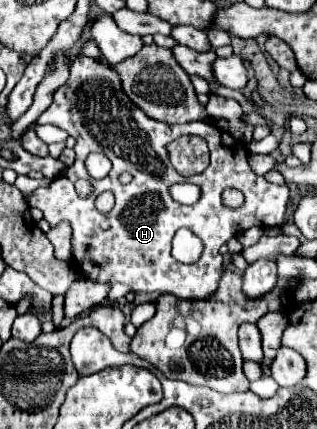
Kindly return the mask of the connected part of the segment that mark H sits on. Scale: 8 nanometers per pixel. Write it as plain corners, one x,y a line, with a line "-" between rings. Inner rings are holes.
80,55
70,71
72,77
72,85
62,85
56,93
54,93
54,101
52,105
40,115
38,123
50,123
56,127
62,127
64,131
68,131
68,135
72,135
76,139
74,151
76,151
76,159
74,163
66,169
66,175
56,177
50,185
40,187
32,193
32,197
28,199
30,207
38,207
44,213
44,219
50,223
50,227
56,227
56,223
60,223
62,219
68,219
72,225
72,261
74,267
78,269
78,273
94,283
124,283
130,289
134,289
134,293
172,293
180,299
192,299
192,297
206,297
210,293
216,291
218,287
218,279
222,275
222,255
218,253
220,245
228,243
232,237
238,237
240,233
244,233
246,229
258,225
260,229
268,229
268,227
280,227
284,223
284,215
286,215
286,207
288,207
288,199
290,199
290,191
286,185
274,185
268,183
266,179
258,177
248,163
248,149
236,141
228,131
226,131
226,139
222,137
222,131
210,123
204,121
194,121
194,123
186,123
186,125
178,125
178,127
170,127
166,123
158,123
154,119
150,119
148,115
144,115
142,111
138,111
138,107
134,107
134,103
130,103
130,99
126,99
120,79
118,75
114,75
114,71
104,65
98,63
90,57
-
180,135
198,135
208,143
210,149
210,165
206,167
204,173
200,175
192,175
192,177
182,177
174,171
170,159
168,159
168,151
166,145
172,143
174,139
178,139
-
92,151
102,151
106,153
106,157
112,161
112,171
108,177
94,181
84,167
84,159
88,157
88,153
-
154,159
160,163
158,165
158,173
154,169
-
120,173
130,173
132,181
128,185
122,185
118,181
-
78,179
90,179
94,191
88,197
80,197
74,189
74,183
-
182,181
190,181
202,187
202,197
196,205
180,205
170,197
170,185
174,183
182,183
-
234,187
244,195
244,203
242,207
230,209
224,207
222,203
222,191
-
102,191
112,191
116,197
116,203
112,207
112,211
108,213
100,213
94,207
94,199
102,193
-
178,227
188,227
192,229
202,241
204,241
204,253
200,257
198,263
194,265
182,265
178,263
170,249
172,249
172,237
178,231

